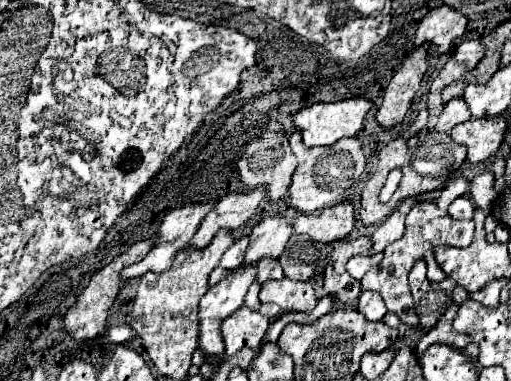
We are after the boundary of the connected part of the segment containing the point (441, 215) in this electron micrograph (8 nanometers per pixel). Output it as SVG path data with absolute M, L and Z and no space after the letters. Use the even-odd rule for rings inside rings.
M419 202L407 214L407 224L405 224L403 238L395 240L393 244L389 244L383 250L385 256L383 256L381 264L377 268L371 268L361 278L361 288L379 292L383 296L389 312L395 312L405 324L415 324L417 326L419 320L417 320L417 314L415 314L415 306L413 306L413 298L411 298L411 290L409 290L409 282L407 282L407 274L411 272L415 260L419 260L425 250L431 250L437 244L463 246L463 248L469 246L471 240L473 240L473 230L475 230L473 220L455 220L455 218L449 216L447 210L437 208L435 202Z

